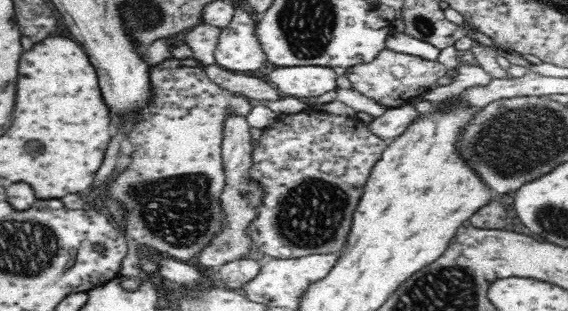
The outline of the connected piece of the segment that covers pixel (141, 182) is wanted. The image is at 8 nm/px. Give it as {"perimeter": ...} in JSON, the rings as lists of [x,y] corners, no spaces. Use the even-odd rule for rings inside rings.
{"perimeter":[[[171,57],[164,60],[162,63],[154,66],[154,72],[152,73],[153,87],[156,88],[156,102],[152,107],[145,110],[145,122],[141,126],[135,128],[135,132],[131,134],[131,144],[135,148],[133,152],[133,162],[131,166],[117,178],[115,184],[109,186],[109,194],[117,200],[121,200],[125,204],[125,229],[127,229],[127,240],[129,240],[129,246],[131,250],[135,250],[135,246],[150,246],[159,252],[167,252],[173,259],[187,261],[202,249],[211,237],[219,230],[222,221],[222,210],[220,207],[219,194],[221,194],[221,188],[225,184],[225,174],[223,174],[223,166],[221,166],[221,140],[223,140],[225,132],[225,122],[229,116],[243,116],[246,117],[251,113],[255,103],[252,99],[247,98],[245,95],[231,92],[221,86],[215,81],[211,81],[206,74],[204,65],[196,59],[178,60]]]}

